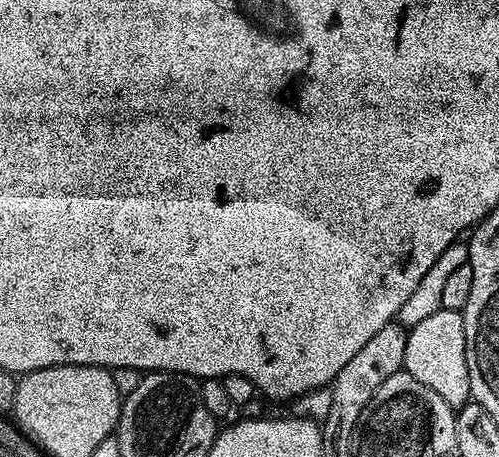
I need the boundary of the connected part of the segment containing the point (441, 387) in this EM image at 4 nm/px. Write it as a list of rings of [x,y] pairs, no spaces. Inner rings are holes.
[[[434,308],[427,314],[430,315],[420,319],[414,327],[409,327],[406,336],[406,347],[404,348],[405,373],[411,374],[416,380],[420,380],[420,384],[424,384],[424,388],[432,388],[432,392],[436,392],[436,396],[440,396],[440,400],[444,400],[444,404],[459,408],[471,401],[462,311]]]

